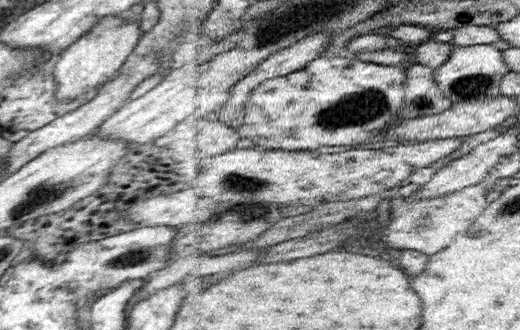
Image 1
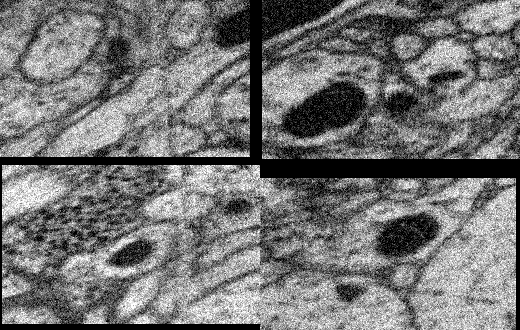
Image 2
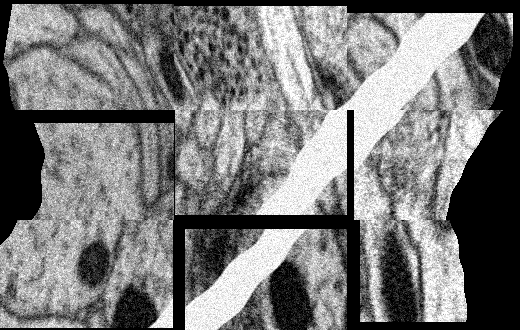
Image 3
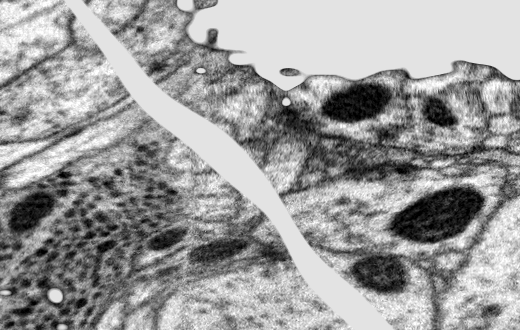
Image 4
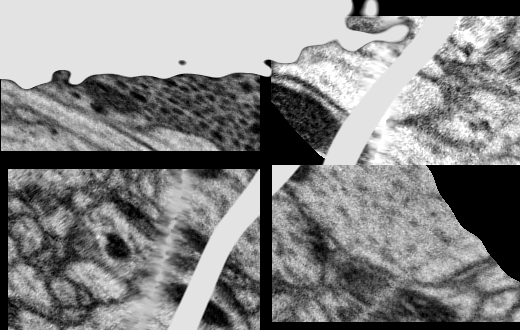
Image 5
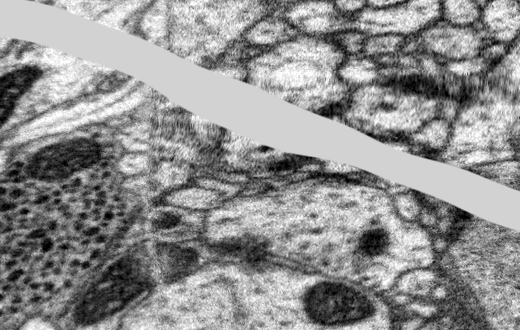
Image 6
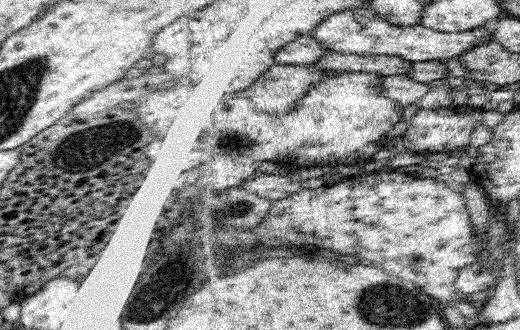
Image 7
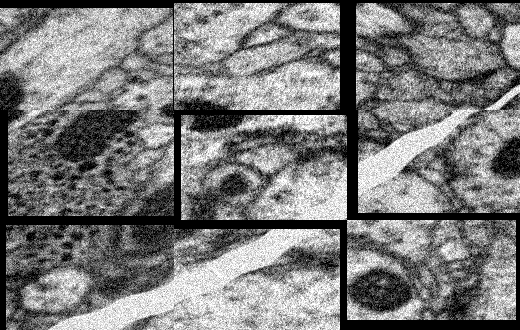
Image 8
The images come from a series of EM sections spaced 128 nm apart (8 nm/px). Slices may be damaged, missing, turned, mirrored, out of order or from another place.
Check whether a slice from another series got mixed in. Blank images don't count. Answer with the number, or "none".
none

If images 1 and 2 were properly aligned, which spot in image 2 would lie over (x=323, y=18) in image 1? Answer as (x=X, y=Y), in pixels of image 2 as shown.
(x=299, y=15)

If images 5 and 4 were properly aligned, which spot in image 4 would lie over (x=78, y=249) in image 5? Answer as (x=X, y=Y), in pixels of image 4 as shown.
(x=458, y=88)

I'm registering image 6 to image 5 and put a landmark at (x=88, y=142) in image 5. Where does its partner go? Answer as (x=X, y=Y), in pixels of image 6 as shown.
(x=56, y=110)

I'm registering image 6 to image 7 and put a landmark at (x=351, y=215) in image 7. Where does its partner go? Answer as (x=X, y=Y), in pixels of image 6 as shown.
(x=301, y=214)

